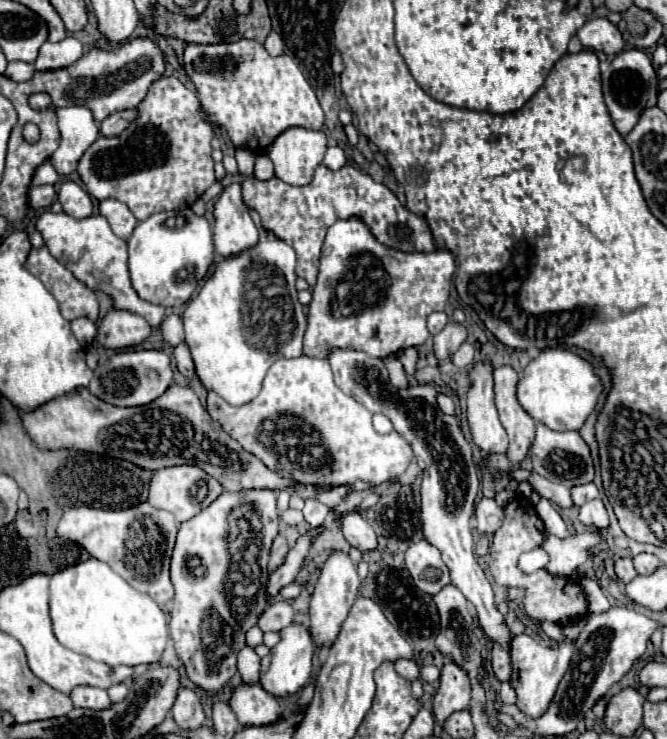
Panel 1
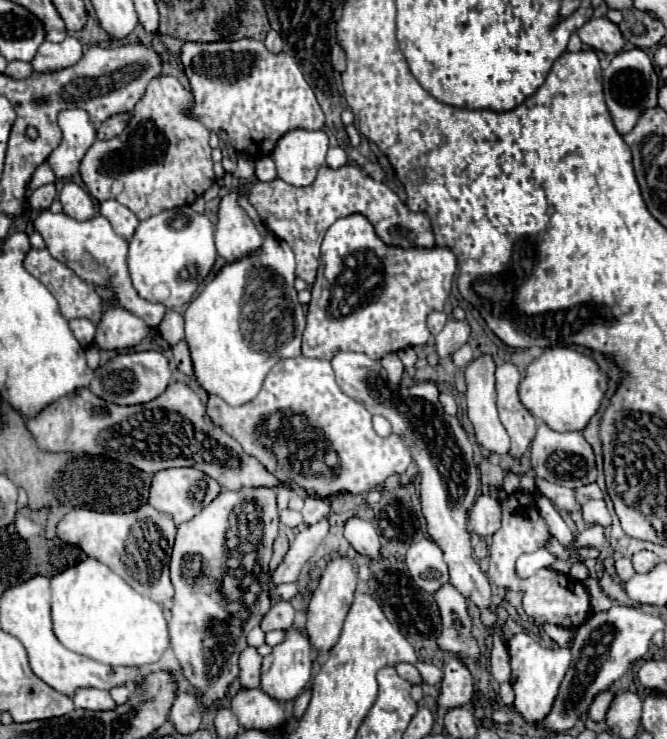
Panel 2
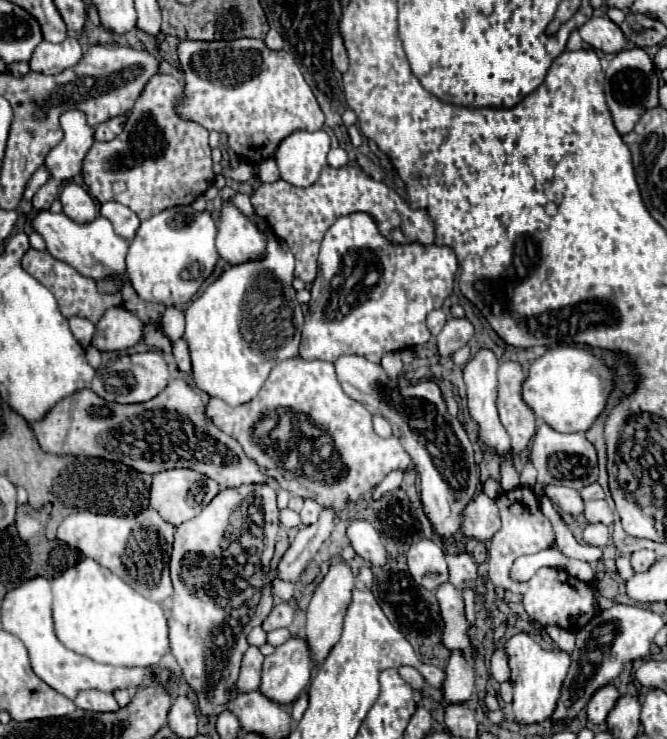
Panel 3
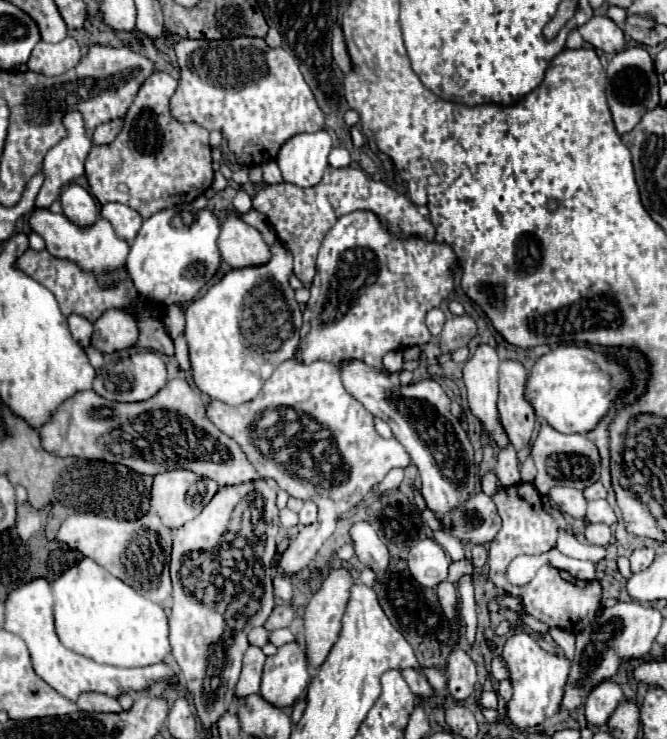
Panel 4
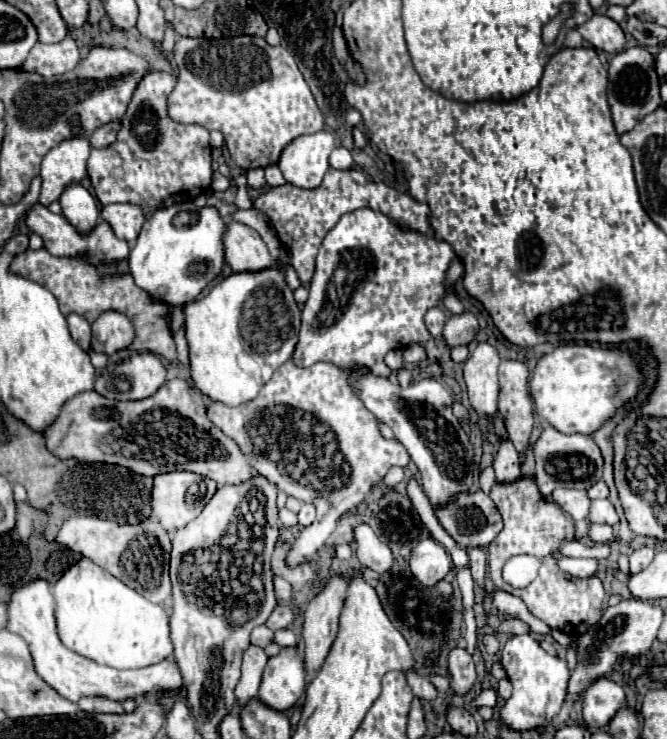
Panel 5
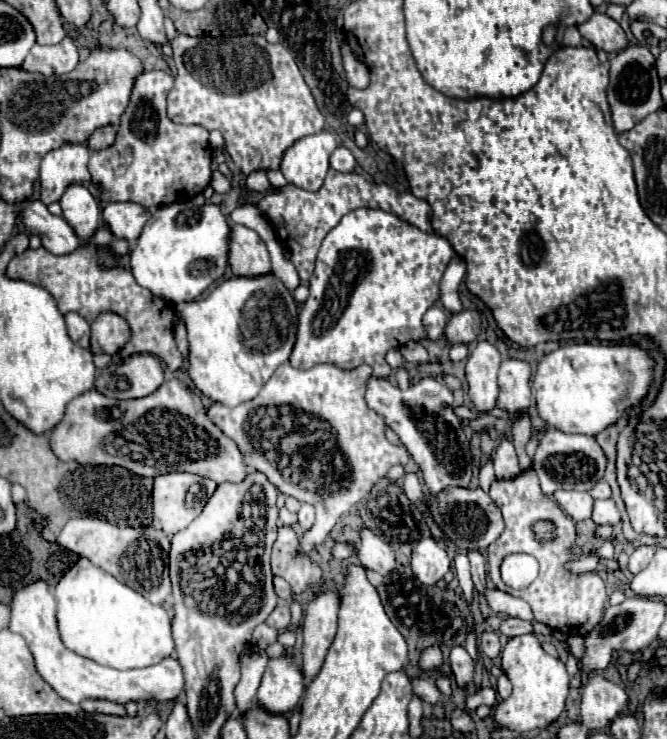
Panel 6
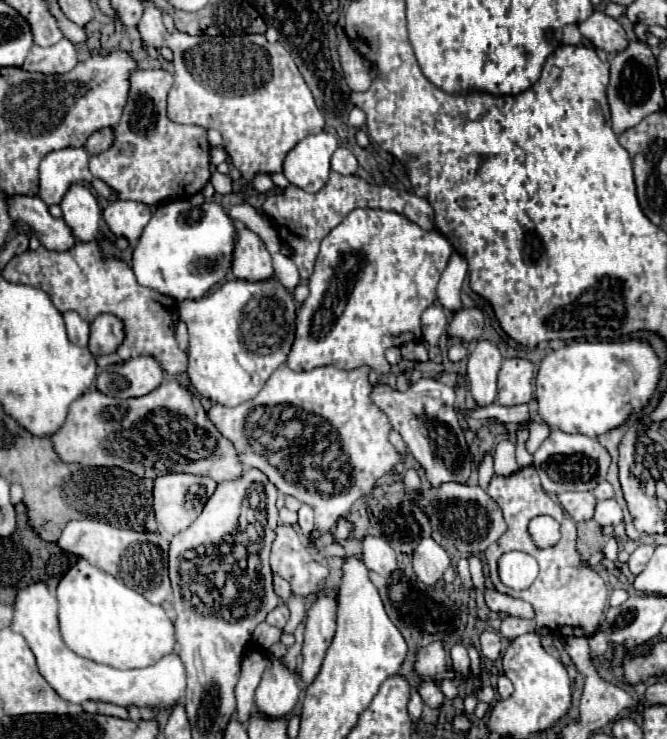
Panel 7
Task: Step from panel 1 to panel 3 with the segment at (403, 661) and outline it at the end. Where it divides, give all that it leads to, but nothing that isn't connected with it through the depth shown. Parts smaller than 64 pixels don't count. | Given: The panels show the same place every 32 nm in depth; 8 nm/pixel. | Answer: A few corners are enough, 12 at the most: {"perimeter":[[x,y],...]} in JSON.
{"perimeter":[[400,666],[400,674],[412,688],[422,690],[424,678],[412,666]]}

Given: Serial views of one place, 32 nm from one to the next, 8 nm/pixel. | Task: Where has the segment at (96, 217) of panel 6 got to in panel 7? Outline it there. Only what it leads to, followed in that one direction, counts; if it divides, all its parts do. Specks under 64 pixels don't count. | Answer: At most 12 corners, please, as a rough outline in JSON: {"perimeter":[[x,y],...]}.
{"perimeter":[[72,184],[60,208],[80,242],[96,240],[102,210],[82,184]]}

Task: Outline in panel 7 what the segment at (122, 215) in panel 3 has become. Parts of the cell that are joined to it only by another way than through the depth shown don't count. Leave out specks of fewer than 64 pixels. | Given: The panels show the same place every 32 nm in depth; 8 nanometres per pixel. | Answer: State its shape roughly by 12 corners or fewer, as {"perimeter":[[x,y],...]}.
{"perimeter":[[116,200],[104,210],[114,236],[134,248],[152,212],[140,202]]}

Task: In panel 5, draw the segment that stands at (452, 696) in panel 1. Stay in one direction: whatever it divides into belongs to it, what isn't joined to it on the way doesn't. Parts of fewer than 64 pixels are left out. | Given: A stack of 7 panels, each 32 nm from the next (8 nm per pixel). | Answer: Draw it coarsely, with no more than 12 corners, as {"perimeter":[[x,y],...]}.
{"perimeter":[[454,648],[448,658],[450,690],[466,696],[476,682],[472,656]]}

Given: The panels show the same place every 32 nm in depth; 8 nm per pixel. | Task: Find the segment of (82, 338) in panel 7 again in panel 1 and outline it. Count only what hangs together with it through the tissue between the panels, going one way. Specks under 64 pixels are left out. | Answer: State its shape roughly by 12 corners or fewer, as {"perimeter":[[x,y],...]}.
{"perimeter":[[88,318],[72,320],[72,332],[82,346],[96,338],[96,324]]}

